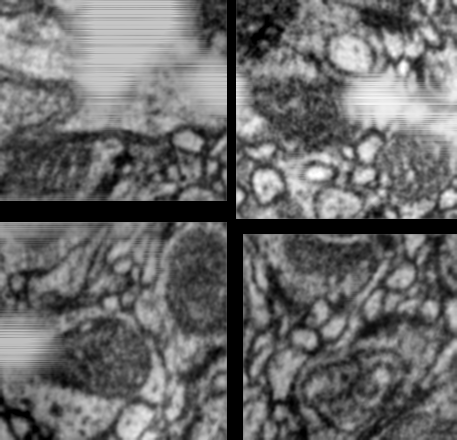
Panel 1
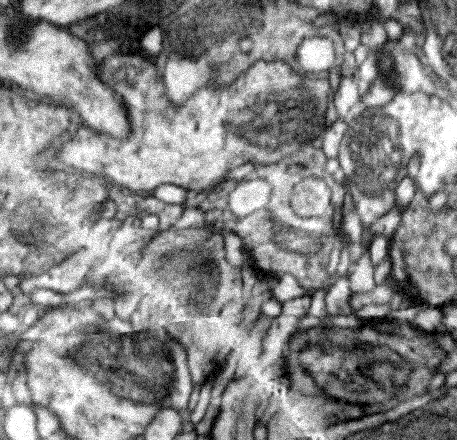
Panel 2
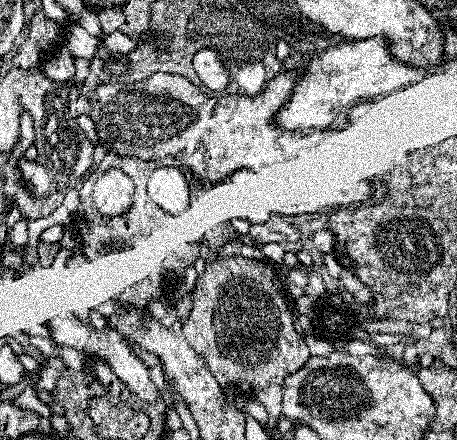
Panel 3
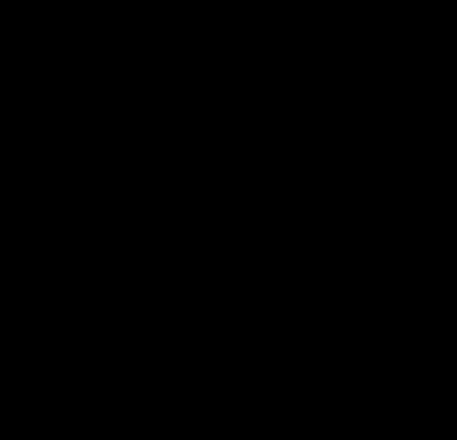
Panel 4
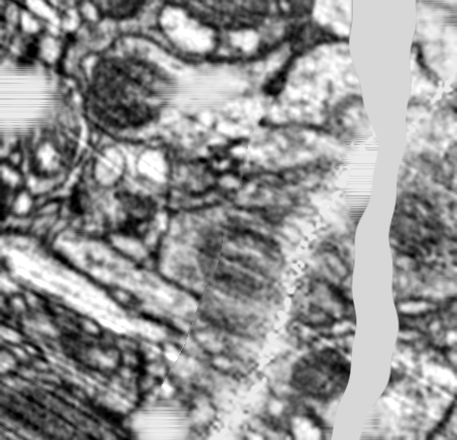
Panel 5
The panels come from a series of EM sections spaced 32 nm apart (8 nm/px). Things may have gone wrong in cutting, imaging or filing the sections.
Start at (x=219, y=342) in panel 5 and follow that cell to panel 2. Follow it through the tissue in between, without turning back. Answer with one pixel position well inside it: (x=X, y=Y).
(x=183, y=285)

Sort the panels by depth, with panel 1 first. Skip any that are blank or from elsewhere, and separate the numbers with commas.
1, 2, 3, 5

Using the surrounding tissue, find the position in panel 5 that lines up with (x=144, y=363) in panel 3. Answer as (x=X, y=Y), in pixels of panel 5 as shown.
(x=109, y=297)

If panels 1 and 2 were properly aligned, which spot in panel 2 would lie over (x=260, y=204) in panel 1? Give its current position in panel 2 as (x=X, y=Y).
(x=239, y=214)

